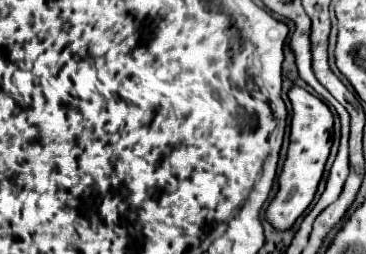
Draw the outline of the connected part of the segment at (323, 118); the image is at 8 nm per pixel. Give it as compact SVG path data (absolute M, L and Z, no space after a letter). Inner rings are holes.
M293 87L289 91L289 101L293 107L291 115L291 143L287 149L287 157L279 175L279 191L265 209L265 219L277 231L287 231L293 227L297 217L311 205L317 185L321 181L331 145L333 145L333 115L329 107L309 91L301 87Z

